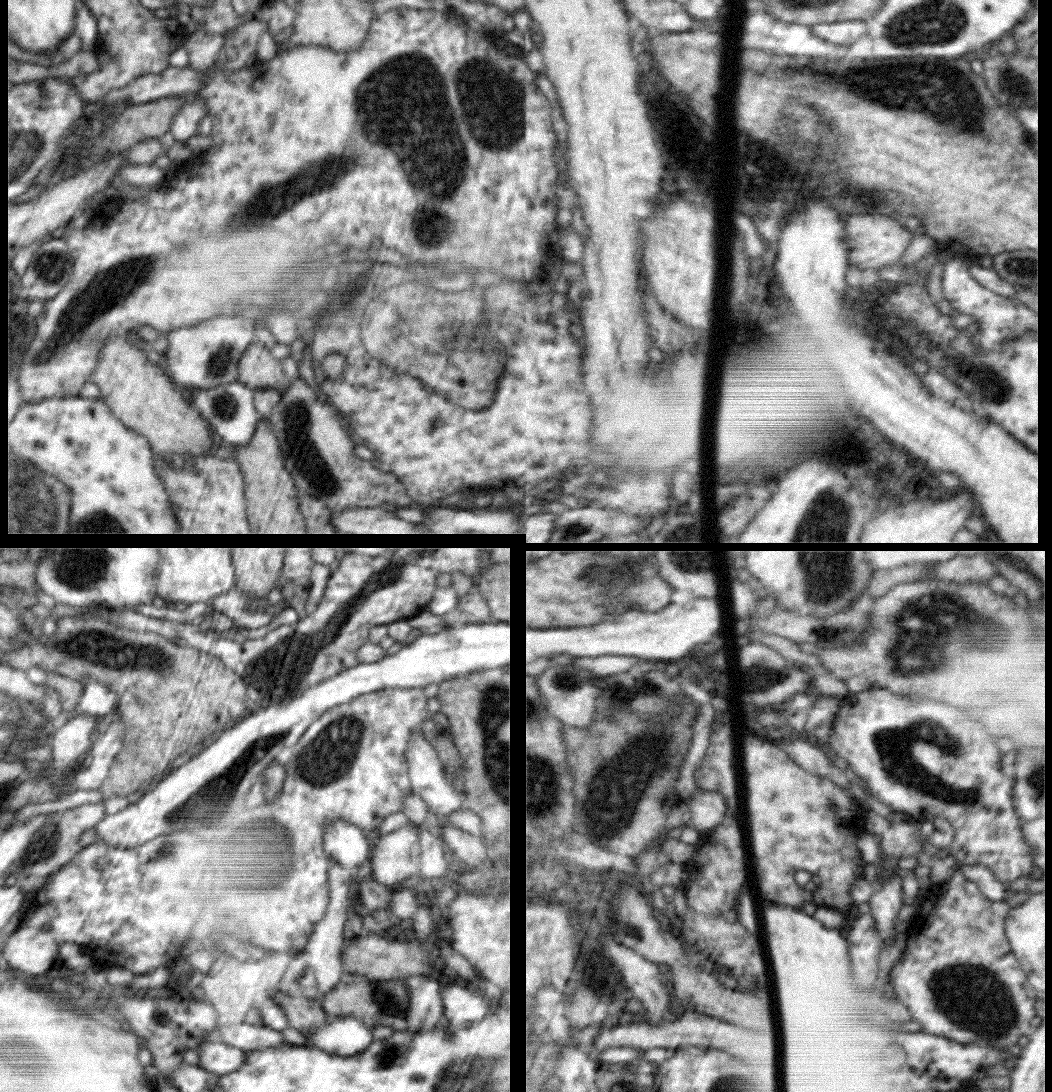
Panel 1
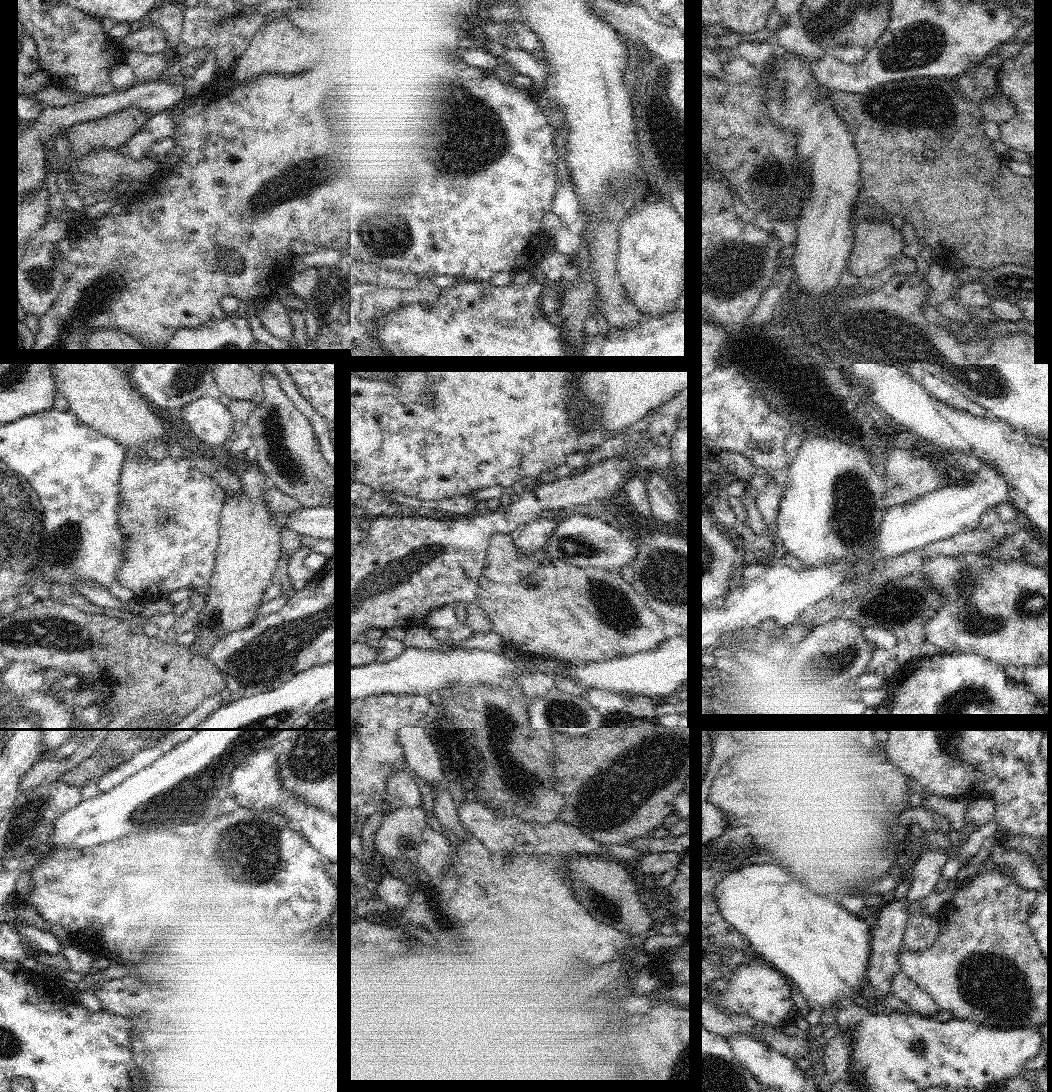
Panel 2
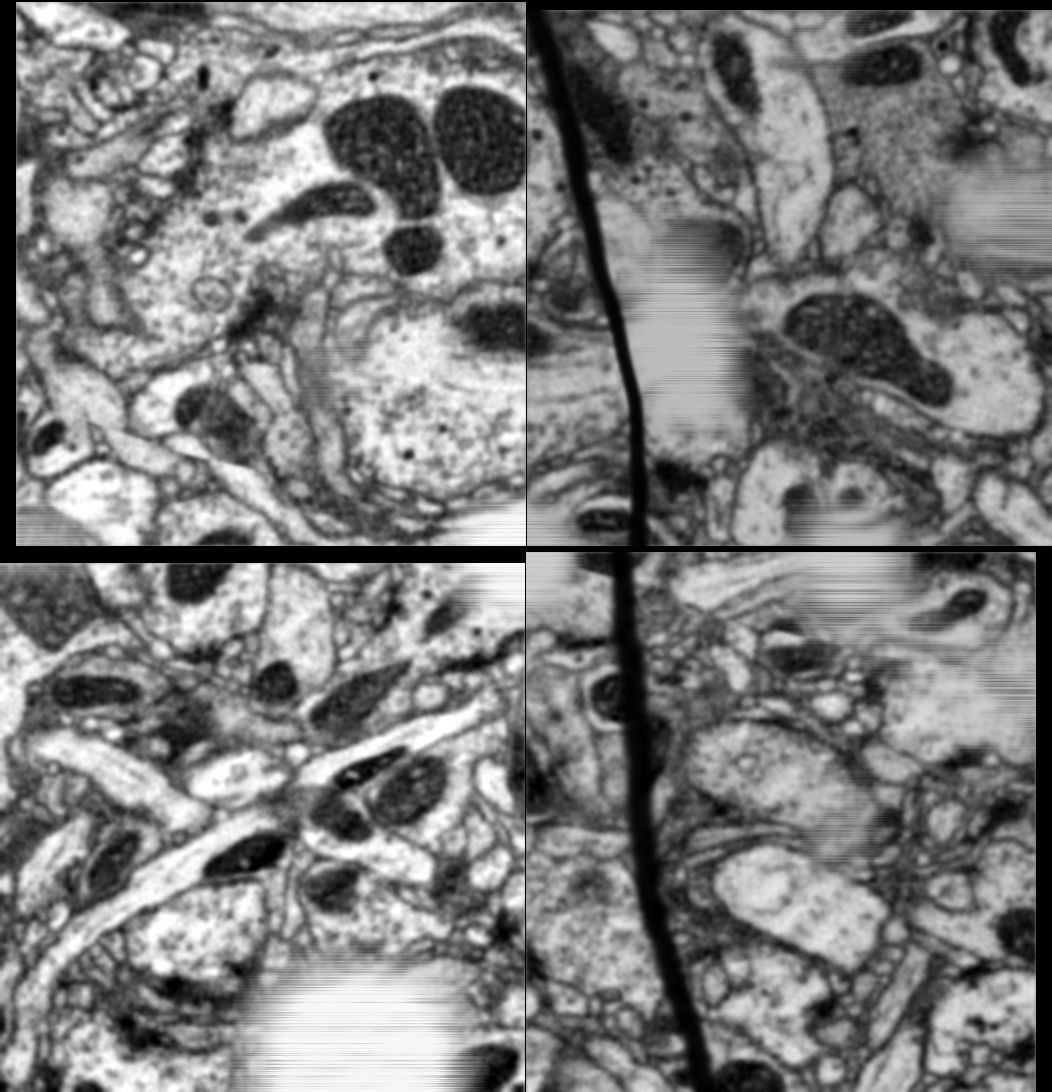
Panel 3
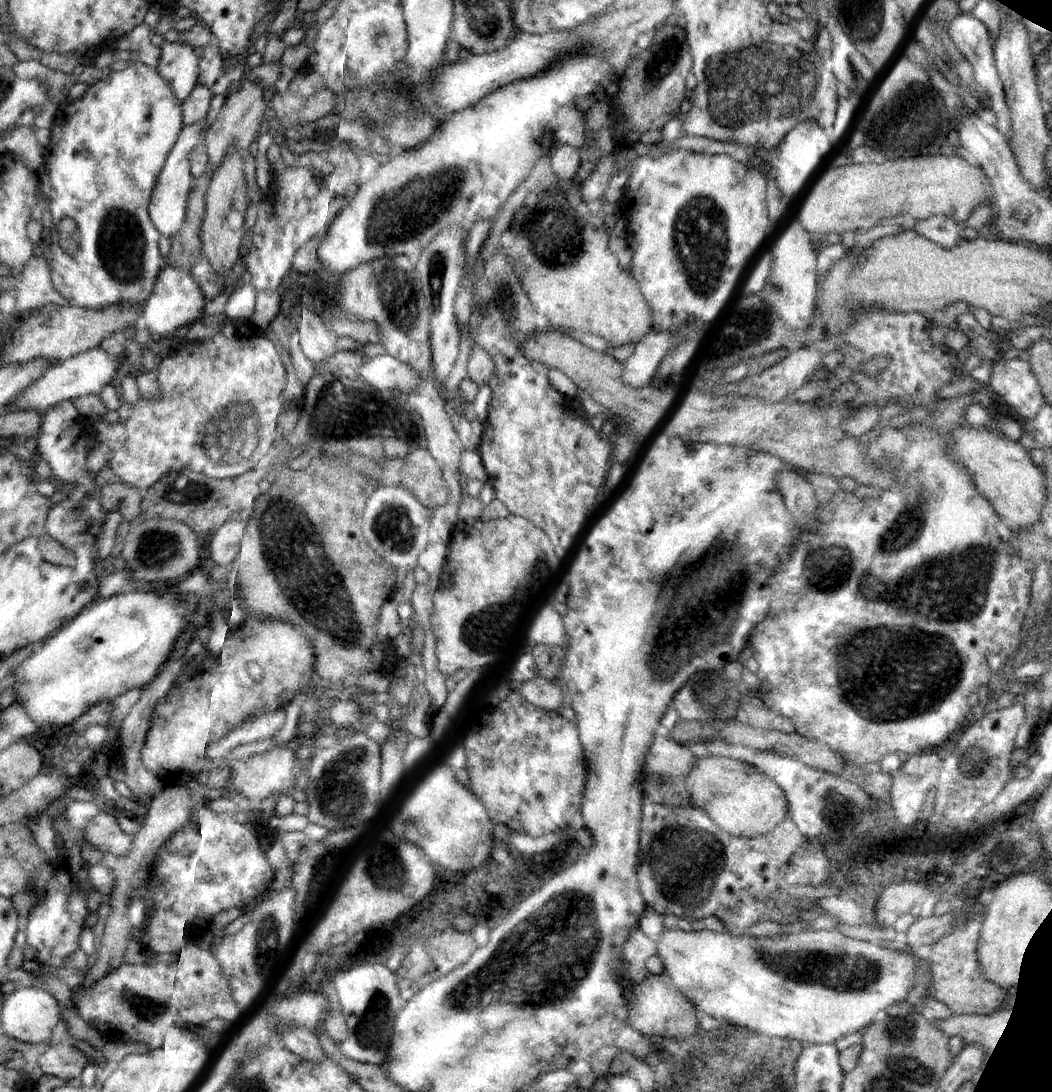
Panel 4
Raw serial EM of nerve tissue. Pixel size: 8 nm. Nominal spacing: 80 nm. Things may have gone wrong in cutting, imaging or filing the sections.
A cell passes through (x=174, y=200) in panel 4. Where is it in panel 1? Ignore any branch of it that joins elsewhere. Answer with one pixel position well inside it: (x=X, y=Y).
(x=346, y=1036)

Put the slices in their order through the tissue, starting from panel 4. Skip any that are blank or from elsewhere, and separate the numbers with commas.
4, 3, 2, 1

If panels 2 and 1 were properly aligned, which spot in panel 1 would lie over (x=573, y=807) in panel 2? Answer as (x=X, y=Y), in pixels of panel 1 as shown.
(x=578, y=803)

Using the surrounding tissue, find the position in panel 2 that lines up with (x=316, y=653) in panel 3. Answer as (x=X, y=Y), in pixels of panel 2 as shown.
(x=253, y=598)

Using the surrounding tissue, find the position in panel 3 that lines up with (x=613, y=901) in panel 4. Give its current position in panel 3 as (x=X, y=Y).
(x=772, y=297)

